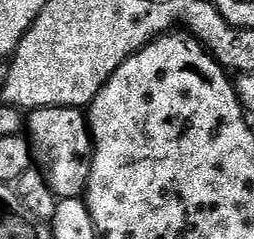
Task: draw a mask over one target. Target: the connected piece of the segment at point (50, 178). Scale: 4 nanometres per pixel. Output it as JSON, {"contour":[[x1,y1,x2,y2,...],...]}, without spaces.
{"contour":[[39,107,26,116,25,135,31,144,31,157,34,166,45,177,45,181,49,185,49,189,55,194,55,198,58,200,80,198,86,192,91,172,93,148,88,116,77,107]]}

